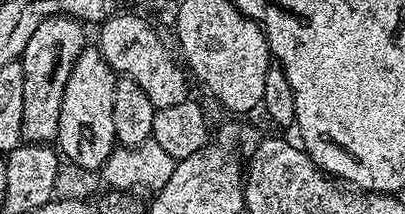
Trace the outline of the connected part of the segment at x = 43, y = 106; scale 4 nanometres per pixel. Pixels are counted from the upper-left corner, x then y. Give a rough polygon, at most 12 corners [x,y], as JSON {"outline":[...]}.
{"outline":[[49,17],[20,58],[24,137],[57,138],[64,87],[87,48],[77,17]]}

